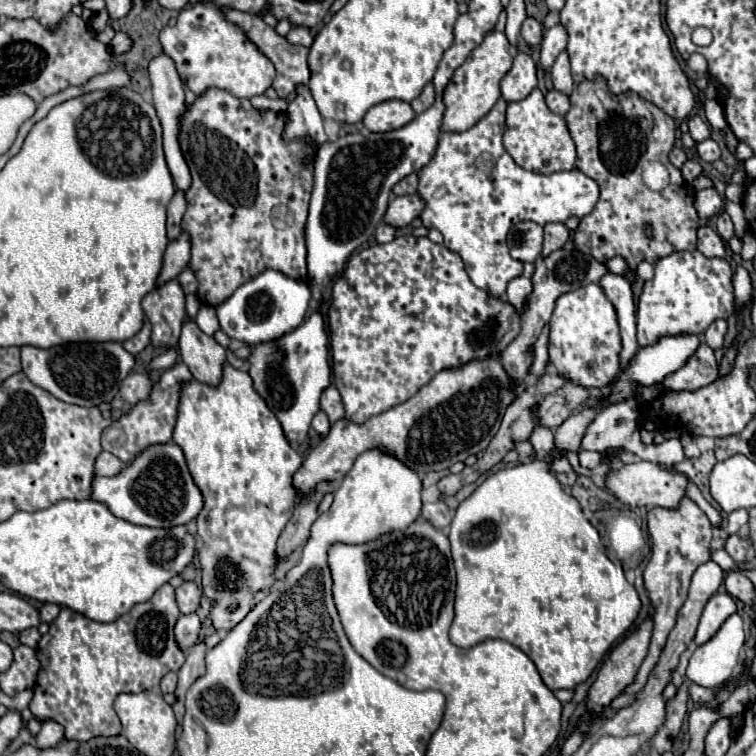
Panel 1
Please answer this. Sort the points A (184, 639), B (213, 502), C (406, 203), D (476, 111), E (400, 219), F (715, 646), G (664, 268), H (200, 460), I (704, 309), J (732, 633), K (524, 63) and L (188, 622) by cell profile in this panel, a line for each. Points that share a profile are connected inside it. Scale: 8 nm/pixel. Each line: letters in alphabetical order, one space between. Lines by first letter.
A L
B H
C E
D
F J
G I
K

